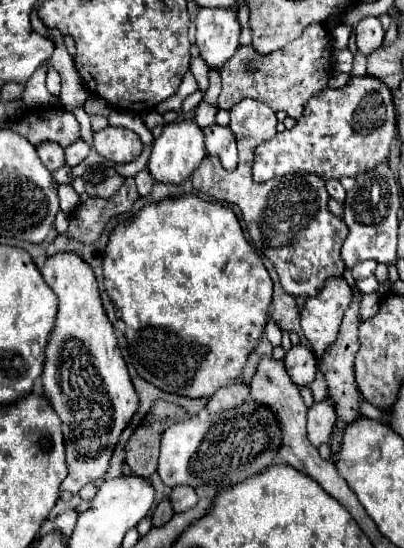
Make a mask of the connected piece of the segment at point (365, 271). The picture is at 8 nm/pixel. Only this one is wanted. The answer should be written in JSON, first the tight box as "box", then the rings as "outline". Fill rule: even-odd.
{"box":[352,260,378,280],"outline":[[[365,260],[364,262],[359,262],[358,266],[354,266],[352,270],[352,276],[354,280],[362,280],[362,278],[368,278],[374,274],[378,262],[374,260]]]}

